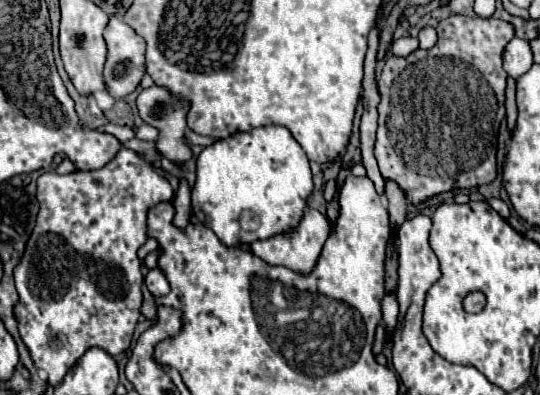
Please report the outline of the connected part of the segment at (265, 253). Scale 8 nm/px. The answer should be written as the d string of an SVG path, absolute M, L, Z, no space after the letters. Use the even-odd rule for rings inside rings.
M305 209L303 217L299 219L299 225L293 231L279 233L279 235L269 237L269 239L253 241L249 247L257 257L267 261L269 265L283 265L283 267L289 267L289 269L293 269L297 273L309 273L317 263L317 257L319 257L319 253L323 249L323 243L329 237L329 231L331 231L331 225L329 225L329 221L327 221L327 217L323 213L319 213L315 209Z

